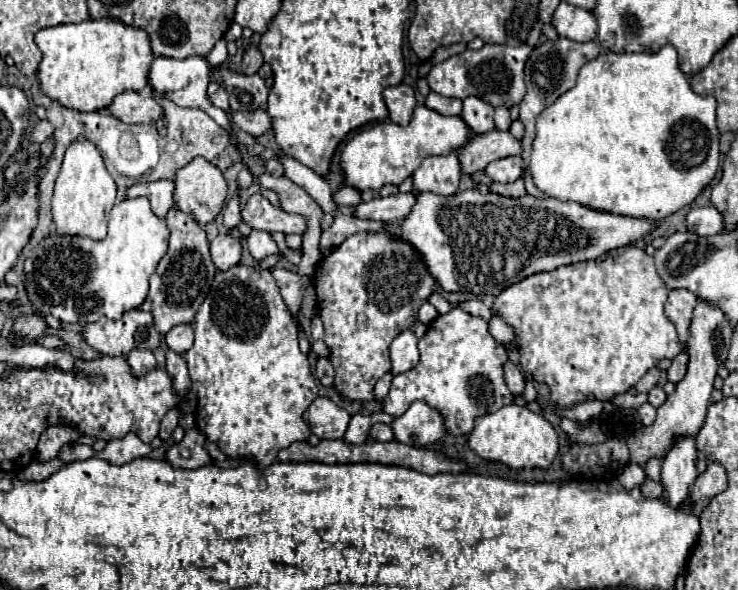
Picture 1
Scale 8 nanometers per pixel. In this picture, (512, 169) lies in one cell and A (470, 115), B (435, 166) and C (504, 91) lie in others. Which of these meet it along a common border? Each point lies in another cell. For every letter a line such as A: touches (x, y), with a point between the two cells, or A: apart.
A: apart
B: apart
C: apart

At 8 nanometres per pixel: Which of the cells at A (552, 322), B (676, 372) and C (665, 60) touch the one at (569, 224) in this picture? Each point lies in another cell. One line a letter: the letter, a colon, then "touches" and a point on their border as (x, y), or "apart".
A: touches (562, 265)
B: apart
C: touches (600, 210)

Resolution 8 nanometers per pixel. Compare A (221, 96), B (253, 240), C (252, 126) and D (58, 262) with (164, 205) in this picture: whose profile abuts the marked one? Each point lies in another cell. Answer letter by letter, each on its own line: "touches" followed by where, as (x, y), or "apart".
A: apart
B: apart
C: apart
D: touches (149, 205)

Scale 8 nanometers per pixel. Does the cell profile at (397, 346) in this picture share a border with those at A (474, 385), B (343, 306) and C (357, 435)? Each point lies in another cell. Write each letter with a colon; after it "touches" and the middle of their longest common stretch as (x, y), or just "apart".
A: touches (416, 363)
B: touches (390, 345)
C: apart

